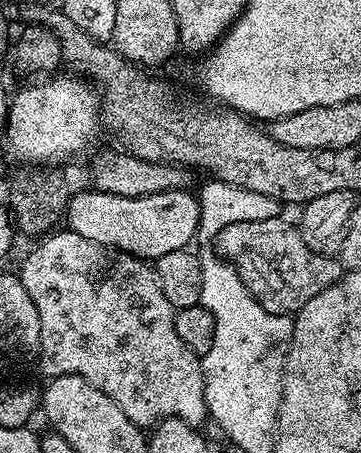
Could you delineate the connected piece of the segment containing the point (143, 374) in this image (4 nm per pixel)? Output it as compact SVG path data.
M69 228L59 229L57 232L43 237L39 242L42 243L40 243L39 246L23 260L22 270L20 269L20 277L24 284L24 288L28 288L28 296L32 296L32 304L36 304L36 312L40 316L40 359L42 358L42 370L46 373L46 376L49 376L50 378L59 378L62 374L75 374L76 376L80 376L88 384L100 388L100 392L104 392L104 396L112 396L112 400L116 400L116 404L120 404L121 410L124 411L124 416L128 416L128 420L132 420L137 424L137 426L143 428L153 428L164 418L179 418L180 420L184 420L189 424L189 426L195 428L201 427L203 425L201 422L203 421L205 423L208 418L206 413L206 377L202 371L202 364L199 355L194 354L192 348L188 348L188 344L184 344L184 340L180 340L180 336L176 336L176 324L174 323L174 315L176 311L172 304L168 304L168 299L164 296L164 292L160 292L160 284L158 283L158 278L154 274L153 265L147 264L141 258L135 258L133 254L123 254L121 250L113 250L110 246L96 244L96 240L84 240L84 236L80 236L76 231Z

